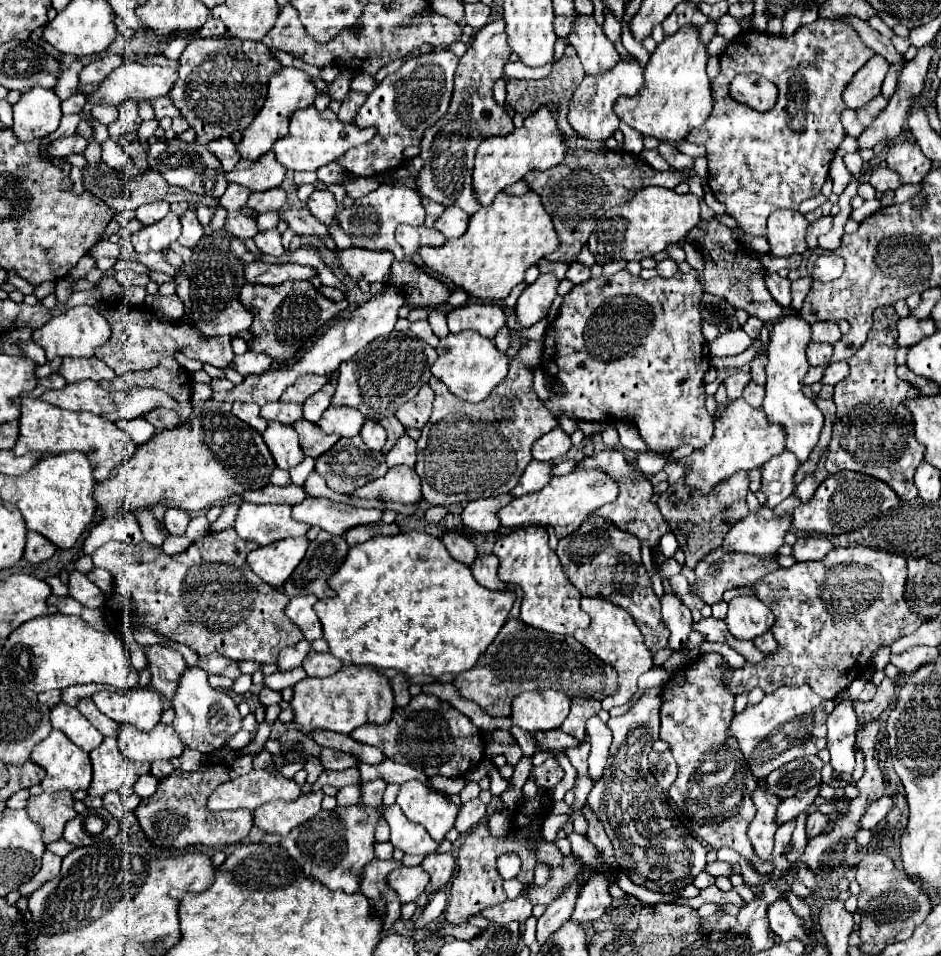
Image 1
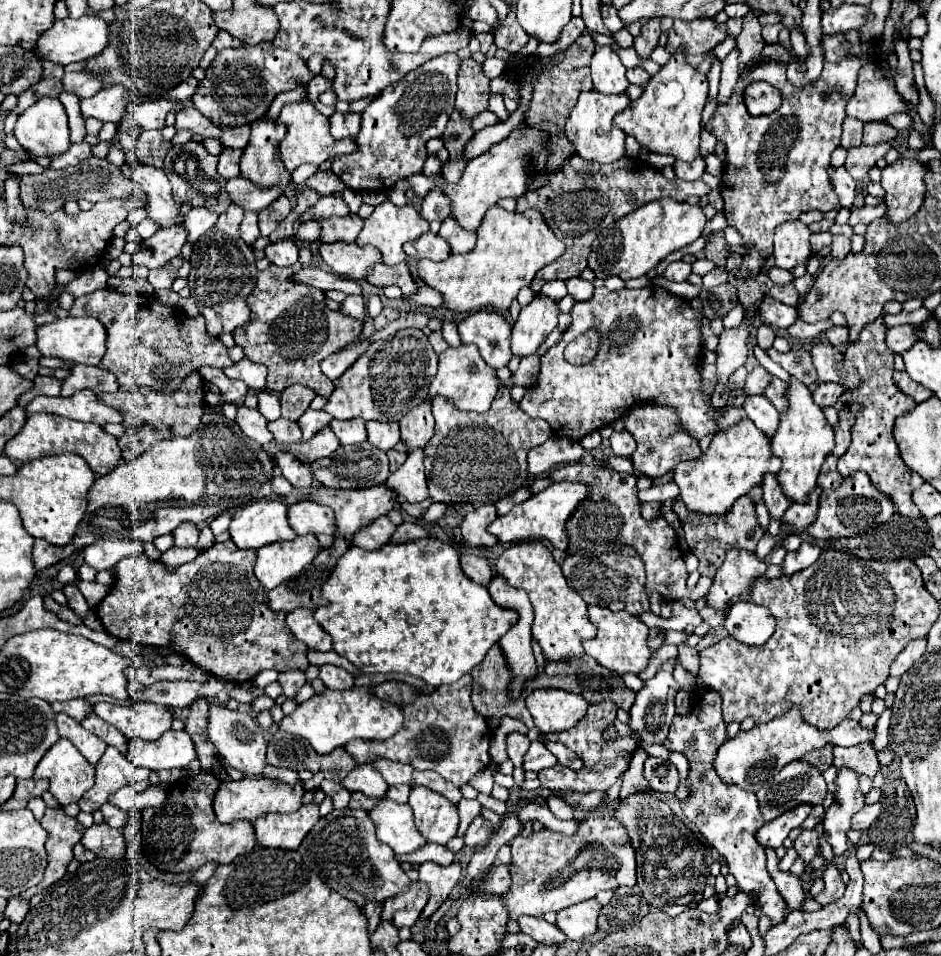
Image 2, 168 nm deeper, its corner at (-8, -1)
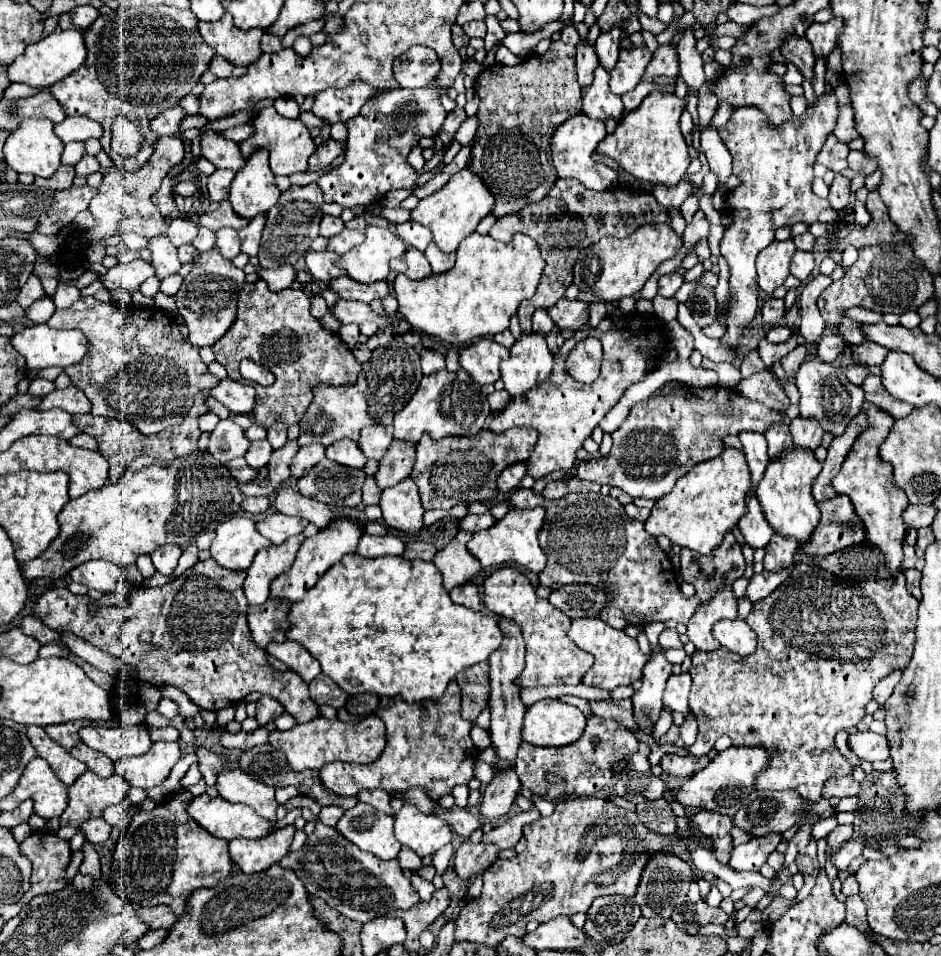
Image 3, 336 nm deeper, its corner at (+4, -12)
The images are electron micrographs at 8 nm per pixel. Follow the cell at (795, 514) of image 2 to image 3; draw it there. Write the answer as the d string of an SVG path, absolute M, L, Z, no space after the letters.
M773 535L769 545L765 547L765 551L767 551L767 555L763 559L765 571L783 571L789 565L793 565L793 555L797 551L797 541L789 539L789 537Z

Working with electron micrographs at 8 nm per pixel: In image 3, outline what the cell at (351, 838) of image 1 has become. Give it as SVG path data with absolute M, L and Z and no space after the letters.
M317 821L315 833L307 837L305 845L297 853L289 853L279 861L281 867L295 871L309 893L319 895L327 905L335 907L341 915L353 921L373 921L395 909L411 909L421 901L419 893L413 889L411 879L405 877L397 859L379 861L375 855L363 853L347 841L335 827L327 827Z

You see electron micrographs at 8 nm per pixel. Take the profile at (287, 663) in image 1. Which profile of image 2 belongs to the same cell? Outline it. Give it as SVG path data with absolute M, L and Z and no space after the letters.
M287 670L287 672L279 674L277 680L281 682L281 686L283 686L283 694L285 694L287 698L293 698L295 692L307 682L303 670Z

